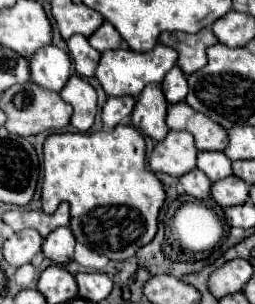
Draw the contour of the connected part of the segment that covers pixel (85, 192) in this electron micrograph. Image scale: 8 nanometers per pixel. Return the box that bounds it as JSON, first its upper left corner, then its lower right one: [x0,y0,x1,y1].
[42,125,166,261]

